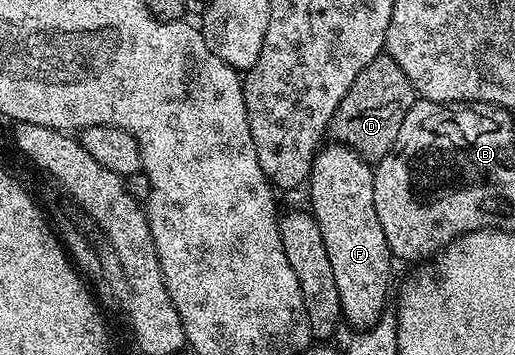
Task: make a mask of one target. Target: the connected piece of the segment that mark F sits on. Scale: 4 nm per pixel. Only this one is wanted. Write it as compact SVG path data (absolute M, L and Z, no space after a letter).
M331 142L314 158L309 187L308 207L316 225L320 225L324 249L328 249L328 261L332 261L343 320L357 332L366 331L378 323L387 310L392 264L384 228L380 226L380 217L376 217L374 167L346 144Z

